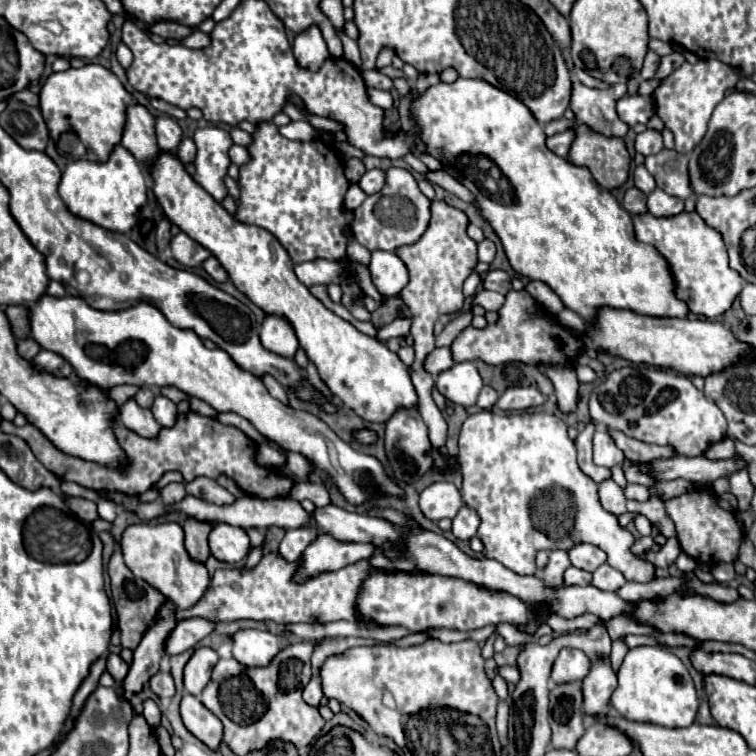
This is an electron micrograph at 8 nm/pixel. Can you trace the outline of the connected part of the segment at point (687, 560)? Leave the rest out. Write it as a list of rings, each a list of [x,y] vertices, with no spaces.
[[[684,552],[678,556],[675,561],[676,566],[683,572],[692,572],[696,569],[697,562]]]

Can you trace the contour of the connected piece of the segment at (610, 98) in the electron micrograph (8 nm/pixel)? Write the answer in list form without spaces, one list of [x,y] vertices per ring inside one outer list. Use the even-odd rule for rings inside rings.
[[[573,83],[573,95],[571,95],[571,111],[575,117],[589,125],[593,131],[601,135],[613,135],[613,137],[625,137],[627,125],[619,121],[615,113],[615,101],[627,93],[627,87],[611,85],[609,89],[591,89],[583,83]]]

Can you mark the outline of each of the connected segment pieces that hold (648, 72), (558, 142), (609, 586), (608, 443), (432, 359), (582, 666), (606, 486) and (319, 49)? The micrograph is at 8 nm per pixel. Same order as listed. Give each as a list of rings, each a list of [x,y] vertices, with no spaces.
[[[649,51],[647,57],[645,57],[645,63],[643,63],[643,69],[641,69],[641,77],[643,79],[653,79],[657,67],[659,67],[659,55],[655,51]]]
[[[575,129],[565,131],[565,133],[557,133],[557,135],[547,137],[547,147],[549,147],[555,155],[565,157],[567,151],[569,151],[569,147],[571,147],[571,143],[573,143],[573,139],[575,139]]]
[[[603,563],[603,565],[593,573],[593,585],[595,585],[597,589],[601,589],[601,591],[611,591],[611,593],[615,593],[617,589],[621,589],[621,587],[625,585],[625,577],[623,577],[617,569],[613,569],[611,565]]]
[[[597,427],[595,435],[593,435],[593,461],[595,461],[595,465],[609,467],[609,469],[615,465],[621,465],[625,461],[623,451],[617,449],[615,441],[601,427]]]
[[[441,347],[441,349],[435,349],[427,361],[425,361],[425,369],[431,373],[431,375],[439,375],[441,371],[449,369],[453,365],[453,359],[451,359],[451,347]]]
[[[561,649],[553,663],[551,681],[553,683],[571,683],[581,681],[591,667],[591,659],[579,649]]]
[[[607,479],[599,485],[599,499],[601,499],[603,509],[607,509],[613,515],[623,515],[627,511],[625,509],[627,499],[623,495],[623,489],[613,479]]]
[[[309,27],[307,31],[299,33],[293,43],[293,55],[299,67],[309,69],[309,71],[319,71],[325,59],[329,57],[321,31],[317,27]]]

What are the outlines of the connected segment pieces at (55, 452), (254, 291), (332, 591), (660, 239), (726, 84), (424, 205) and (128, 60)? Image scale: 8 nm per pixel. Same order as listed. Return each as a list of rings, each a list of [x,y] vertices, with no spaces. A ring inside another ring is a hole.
[[[193,411],[179,415],[175,427],[161,429],[157,439],[139,437],[137,433],[133,433],[133,431],[129,431],[117,423],[113,427],[115,427],[115,435],[119,439],[119,445],[123,447],[123,451],[129,457],[129,467],[121,467],[115,471],[101,467],[97,463],[89,463],[89,461],[83,461],[79,457],[69,457],[69,455],[61,453],[57,447],[53,447],[49,443],[49,439],[45,439],[45,435],[37,427],[33,427],[29,423],[25,427],[15,427],[11,421],[1,423],[3,433],[17,435],[17,437],[25,439],[27,445],[31,447],[33,455],[51,473],[55,473],[59,479],[73,481],[73,483],[87,487],[87,489],[93,489],[93,491],[119,491],[125,495],[141,495],[147,489],[151,489],[161,479],[161,475],[167,471],[183,473],[185,481],[191,481],[199,475],[205,475],[211,479],[217,479],[219,475],[227,475],[229,479],[233,479],[237,483],[237,487],[241,487],[247,495],[257,497],[257,499],[287,497],[291,487],[293,487],[293,479],[285,477],[277,469],[263,467],[263,465],[255,463],[257,445],[247,435],[243,435],[243,431],[239,431],[237,427],[223,425],[211,417],[203,417],[203,415],[193,413]]]
[[[161,151],[149,173],[157,201],[171,223],[207,247],[221,261],[235,287],[257,307],[269,315],[281,315],[293,325],[299,345],[315,363],[321,381],[347,409],[353,409],[361,419],[373,423],[385,423],[403,407],[417,409],[417,393],[409,377],[409,367],[405,367],[401,359],[381,341],[359,333],[351,323],[343,321],[319,299],[315,299],[309,289],[299,283],[293,273],[291,257],[275,235],[263,227],[239,223],[231,217],[223,205],[211,199],[211,195],[193,181],[181,161],[169,153]]]
[[[265,555],[253,569],[219,569],[205,595],[199,603],[187,611],[177,609],[177,619],[205,617],[217,623],[235,621],[235,619],[255,619],[255,621],[275,621],[275,623],[331,623],[339,619],[359,621],[355,611],[355,599],[363,579],[369,575],[371,565],[359,561],[347,565],[333,573],[321,573],[315,579],[309,579],[303,585],[291,581],[299,561],[287,563],[281,555]]]
[[[685,211],[673,217],[653,217],[651,213],[635,215],[633,223],[635,237],[643,243],[657,247],[659,253],[669,261],[677,283],[677,297],[689,305],[691,313],[713,319],[731,309],[745,281],[735,269],[729,267],[727,249],[719,231],[709,227],[697,213]]]
[[[717,59],[699,61],[695,65],[683,63],[673,75],[661,81],[659,89],[653,93],[657,115],[669,127],[675,135],[675,151],[679,153],[691,153],[693,147],[703,139],[707,131],[709,117],[715,109],[715,105],[725,97],[727,89],[733,89],[739,81],[739,75],[725,63]]]
[[[389,167],[385,171],[385,185],[377,195],[371,195],[359,207],[359,217],[353,219],[355,239],[369,251],[395,251],[401,245],[415,243],[429,225],[431,201],[419,191],[411,171]],[[389,197],[389,199],[383,199]]]
[[[123,42],[118,45],[115,54],[119,63],[122,65],[122,67],[124,67],[124,69],[127,69],[131,65],[133,61],[133,54]]]

